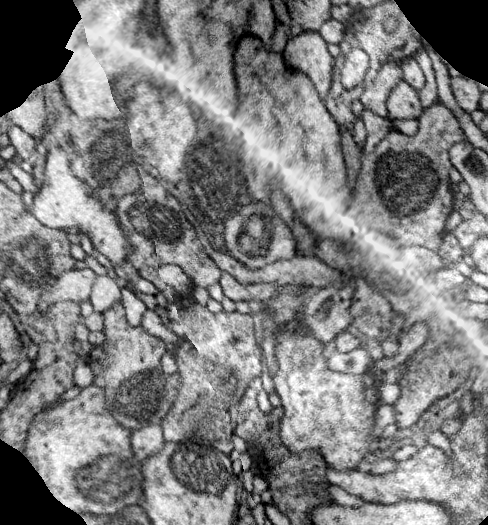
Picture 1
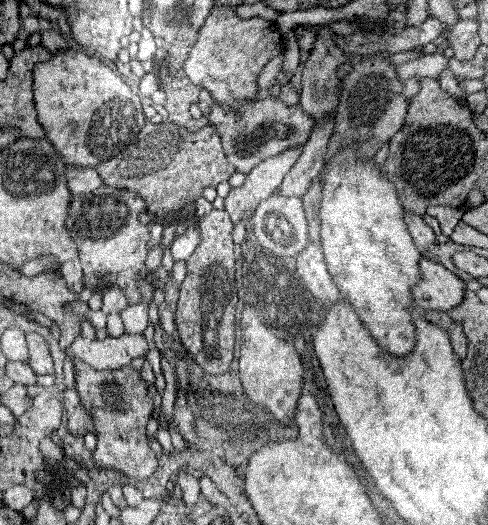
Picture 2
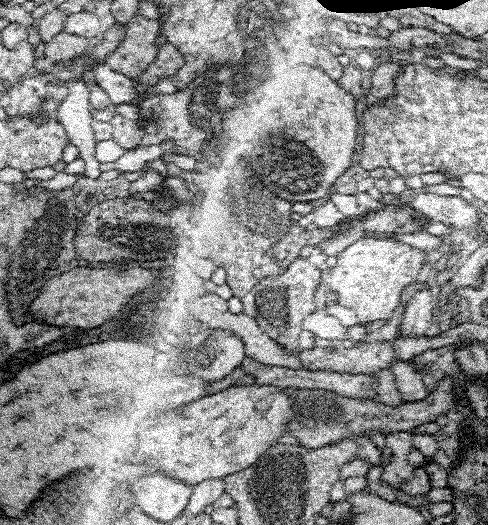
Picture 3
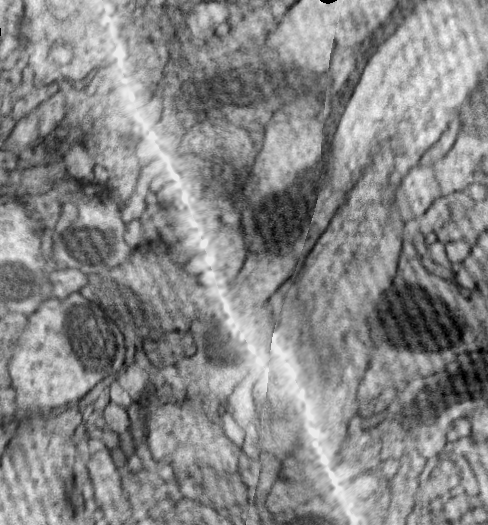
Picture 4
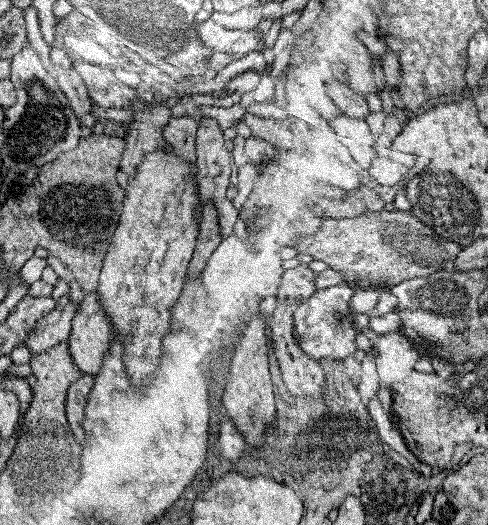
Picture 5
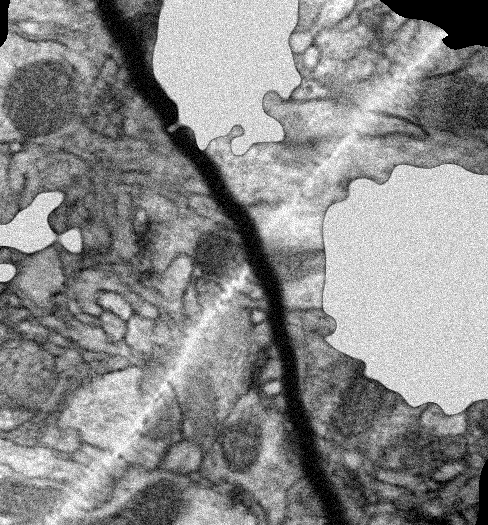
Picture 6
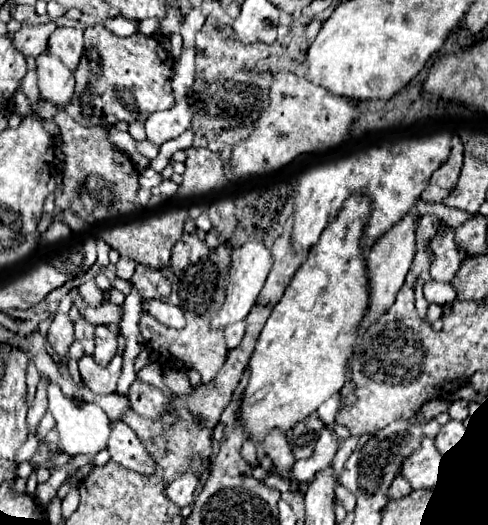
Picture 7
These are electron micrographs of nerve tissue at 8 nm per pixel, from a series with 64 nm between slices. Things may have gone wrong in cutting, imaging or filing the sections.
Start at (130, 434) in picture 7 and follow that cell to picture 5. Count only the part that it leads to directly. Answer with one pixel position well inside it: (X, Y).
(211, 36)

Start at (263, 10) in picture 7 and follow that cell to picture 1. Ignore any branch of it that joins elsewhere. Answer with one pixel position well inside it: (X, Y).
(24, 146)

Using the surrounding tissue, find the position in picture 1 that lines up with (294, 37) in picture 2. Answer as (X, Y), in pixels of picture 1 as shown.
(383, 372)

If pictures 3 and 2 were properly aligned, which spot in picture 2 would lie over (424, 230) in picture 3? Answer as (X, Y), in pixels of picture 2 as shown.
(184, 18)

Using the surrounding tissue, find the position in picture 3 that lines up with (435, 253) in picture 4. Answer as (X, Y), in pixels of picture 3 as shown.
(220, 512)

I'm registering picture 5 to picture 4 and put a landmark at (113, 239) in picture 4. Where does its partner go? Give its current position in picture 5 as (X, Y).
(410, 301)

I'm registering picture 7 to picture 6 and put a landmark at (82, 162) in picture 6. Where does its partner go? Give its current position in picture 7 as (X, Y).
(208, 448)

